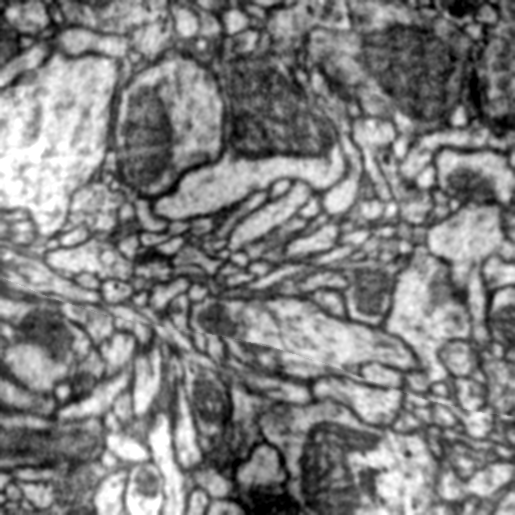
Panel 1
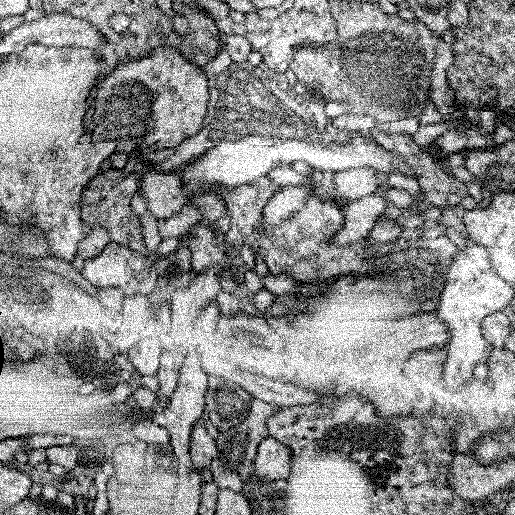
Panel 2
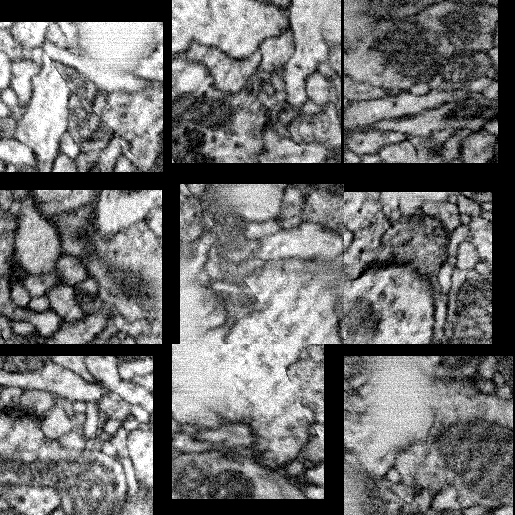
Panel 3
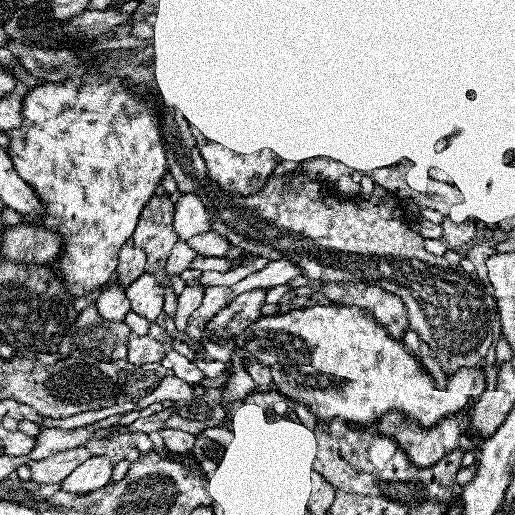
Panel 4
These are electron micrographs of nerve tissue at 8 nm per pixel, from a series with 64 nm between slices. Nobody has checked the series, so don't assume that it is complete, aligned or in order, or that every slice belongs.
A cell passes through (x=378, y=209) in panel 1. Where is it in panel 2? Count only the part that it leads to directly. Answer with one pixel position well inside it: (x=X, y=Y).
(x=402, y=199)

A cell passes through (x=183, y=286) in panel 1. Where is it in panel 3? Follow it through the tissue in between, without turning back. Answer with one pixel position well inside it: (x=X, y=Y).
(x=48, y=119)

